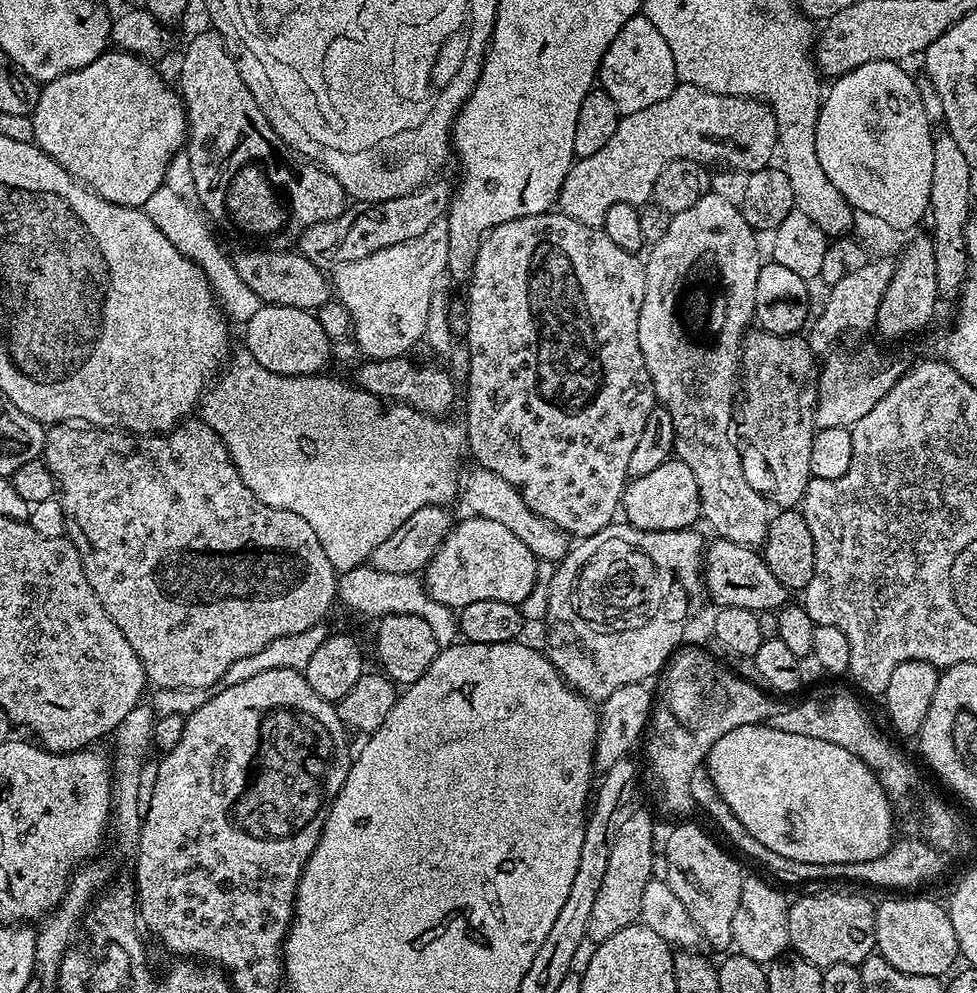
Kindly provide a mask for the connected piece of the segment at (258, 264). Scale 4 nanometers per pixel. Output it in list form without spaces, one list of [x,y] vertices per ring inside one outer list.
[[[256,250],[234,256],[238,278],[258,294],[261,304],[315,310],[330,299],[330,280],[325,269],[308,261],[296,250]]]

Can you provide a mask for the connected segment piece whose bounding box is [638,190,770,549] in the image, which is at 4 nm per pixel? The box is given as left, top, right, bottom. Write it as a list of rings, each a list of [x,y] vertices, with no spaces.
[[[715,190],[700,196],[694,206],[675,213],[670,226],[666,226],[666,234],[647,249],[646,294],[638,314],[638,346],[659,407],[670,414],[674,426],[675,459],[690,466],[694,482],[698,482],[703,519],[708,519],[719,539],[759,549],[768,533],[770,504],[746,482],[733,433],[728,433],[734,428],[734,397],[738,392],[742,341],[747,324],[751,325],[756,315],[754,289],[762,263],[756,239],[757,233],[746,222],[739,207]]]

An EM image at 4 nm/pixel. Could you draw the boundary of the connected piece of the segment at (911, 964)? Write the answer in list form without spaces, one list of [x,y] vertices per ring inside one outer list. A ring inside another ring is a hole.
[[[900,894],[897,900],[884,900],[876,904],[876,917],[874,918],[875,951],[894,970],[902,970],[902,974],[918,974],[919,976],[943,977],[943,972],[953,971],[952,963],[960,956],[958,938],[954,934],[954,922],[950,922],[950,914],[943,903],[936,900],[927,900],[920,894]]]

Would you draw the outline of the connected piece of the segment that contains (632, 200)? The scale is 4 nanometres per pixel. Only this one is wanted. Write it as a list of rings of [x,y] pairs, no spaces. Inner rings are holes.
[[[677,83],[674,91],[662,102],[654,102],[654,106],[646,106],[646,110],[638,110],[629,116],[621,116],[614,134],[610,134],[610,142],[598,150],[598,154],[581,156],[572,165],[560,186],[558,208],[565,216],[574,218],[574,222],[582,222],[582,226],[603,229],[606,210],[618,202],[627,204],[647,204],[652,199],[654,182],[658,174],[670,166],[675,160],[721,160],[741,174],[757,172],[773,163],[772,155],[778,152],[776,143],[776,119],[772,109],[762,100],[751,96],[723,96],[702,90],[698,86]]]

